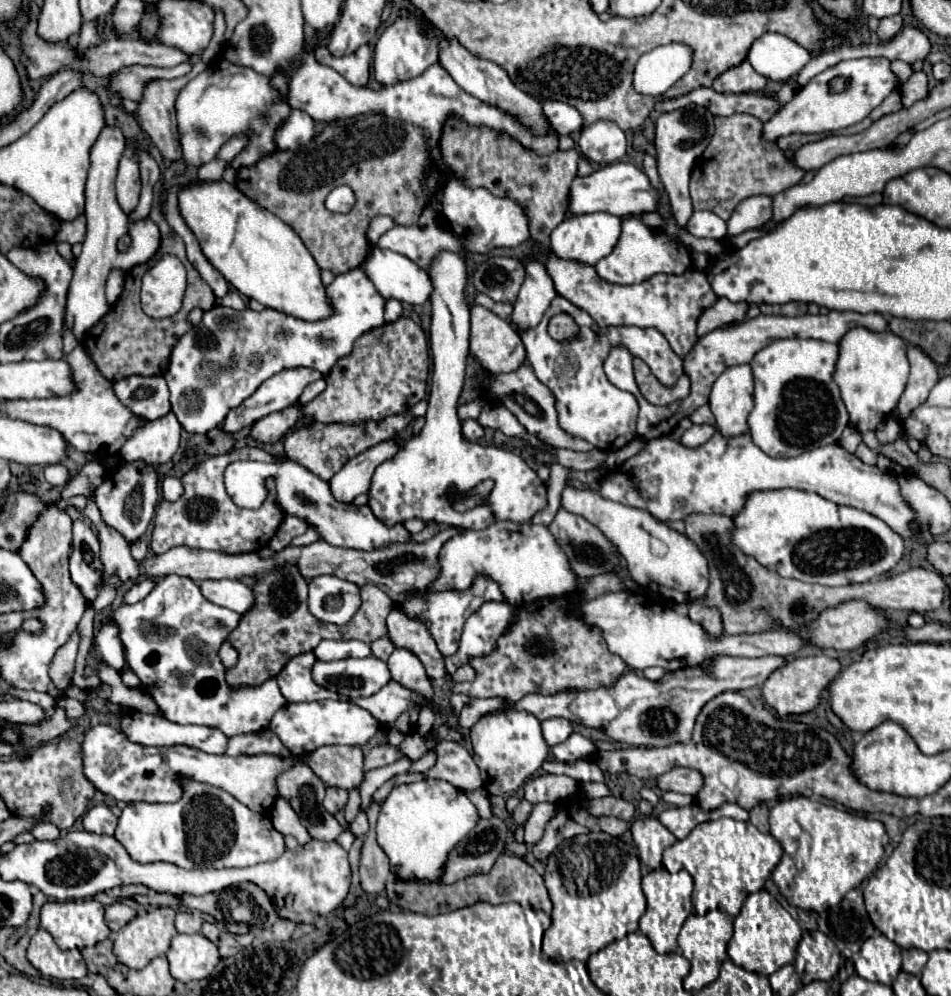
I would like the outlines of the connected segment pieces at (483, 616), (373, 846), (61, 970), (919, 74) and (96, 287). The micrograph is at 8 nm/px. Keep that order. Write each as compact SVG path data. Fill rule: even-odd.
M484 603L464 623L458 651L444 659L446 671L454 673L472 657L488 655L490 651L494 651L498 635L502 635L502 631L506 631L512 621L514 607L510 603Z
M370 815L370 831L362 845L362 857L360 857L360 887L364 893L378 895L384 891L386 877L390 875L390 863L386 859L386 853L376 843L376 827L374 817Z
M38 929L28 947L28 961L44 975L54 979L80 979L84 977L86 963L78 949L62 951L46 929Z
M914 71L910 75L910 79L902 85L900 93L902 93L902 105L904 107L910 107L912 103L924 99L928 95L928 79L926 79L926 73L924 71Z
M104 127L102 135L94 143L90 151L90 171L88 171L88 181L86 181L86 219L88 219L88 231L86 239L82 243L82 253L78 255L74 263L74 279L68 289L68 305L66 305L66 327L74 331L78 339L106 315L110 305L106 303L104 295L104 285L108 279L108 273L114 269L128 271L130 267L138 263L146 263L156 251L160 243L160 231L154 221L144 219L138 223L130 223L128 215L122 211L122 207L116 201L114 193L114 181L116 181L116 171L118 171L118 161L122 157L122 151L126 147L126 139L120 129L116 127ZM130 233L132 243L126 251L118 251L116 243L118 239Z

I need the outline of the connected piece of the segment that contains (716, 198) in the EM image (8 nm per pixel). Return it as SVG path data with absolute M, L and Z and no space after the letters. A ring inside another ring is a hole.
M736 113L730 117L716 117L716 133L710 139L704 155L692 169L690 177L690 197L694 211L708 209L728 221L734 207L750 195L770 195L798 185L806 175L786 153L778 149L774 141L762 137L764 123L746 113Z

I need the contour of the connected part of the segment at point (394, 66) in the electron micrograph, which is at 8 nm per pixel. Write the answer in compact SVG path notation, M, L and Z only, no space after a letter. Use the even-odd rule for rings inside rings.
M414 15L396 19L384 29L374 49L374 75L382 85L396 85L406 79L422 75L428 67L438 63L438 39L426 35L426 21Z

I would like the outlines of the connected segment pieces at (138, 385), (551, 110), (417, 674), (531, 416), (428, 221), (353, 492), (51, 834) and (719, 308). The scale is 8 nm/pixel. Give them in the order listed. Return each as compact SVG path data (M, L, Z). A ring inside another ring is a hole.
M132 375L114 383L120 403L138 419L158 419L170 411L170 393L164 377Z
M546 101L542 105L542 109L544 109L546 119L556 129L558 135L572 135L574 131L582 129L584 121L576 107L570 107L570 105L558 103L558 101Z
M394 649L394 653L388 659L388 669L392 675L392 681L398 681L400 685L412 689L418 693L422 703L430 703L432 699L432 685L430 679L426 679L426 671L410 651Z
M522 365L518 371L510 375L490 375L490 397L500 399L514 415L516 419L532 433L538 435L540 439L546 439L546 443L554 447L566 447L572 451L590 451L592 445L584 439L568 435L560 425L558 425L558 413L556 413L556 399L552 391L534 375L534 369L528 365Z
M432 203L428 209L424 209L416 225L412 227L398 225L390 229L386 235L382 235L376 245L380 249L390 249L394 253L412 259L422 269L428 269L434 257L442 251L464 255L462 241L450 229L436 225L436 213L438 213L438 203Z
M398 441L378 443L378 447L370 447L370 451L364 451L362 455L356 455L354 459L350 459L330 479L330 489L334 497L342 503L352 503L356 495L366 493L370 489L370 475L374 473L374 467L390 459L390 455L398 451L398 447L400 447Z
M38 823L32 831L32 835L38 839L38 841L54 841L60 837L60 831L56 825L52 823Z
M718 299L718 303L710 309L706 309L700 315L698 321L698 337L708 335L714 329L726 327L726 325L734 325L734 323L742 323L746 317L748 305L746 303L730 303L728 299Z

